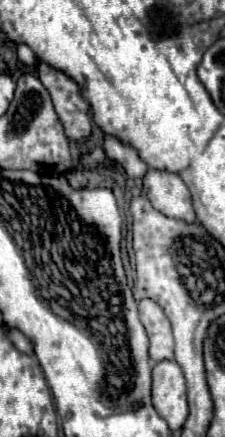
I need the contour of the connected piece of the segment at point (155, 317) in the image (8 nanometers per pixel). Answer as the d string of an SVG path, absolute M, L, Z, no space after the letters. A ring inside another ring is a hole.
M142 299L138 303L138 311L140 321L150 337L150 359L152 361L168 359L168 355L174 353L174 339L168 317L152 299Z

